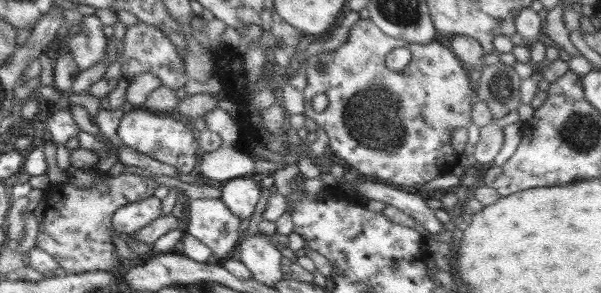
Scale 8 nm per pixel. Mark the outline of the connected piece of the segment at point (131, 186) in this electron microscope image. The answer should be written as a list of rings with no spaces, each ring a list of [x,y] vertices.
[[[105,164],[91,168],[97,173],[97,178],[95,178],[95,185],[89,187],[89,189],[77,187],[77,185],[69,179],[60,185],[49,185],[48,189],[46,189],[46,205],[45,212],[43,213],[43,223],[38,223],[39,232],[37,233],[34,247],[39,247],[39,249],[43,249],[51,255],[53,259],[59,262],[63,272],[67,274],[81,274],[95,270],[117,272],[123,269],[121,260],[119,260],[119,254],[117,254],[117,247],[111,241],[111,239],[117,235],[122,237],[122,233],[119,233],[112,227],[112,215],[117,211],[117,208],[123,207],[123,205],[155,196],[155,191],[159,186],[157,181],[149,177],[126,171],[121,173],[121,175],[111,177],[111,175],[107,173]]]

